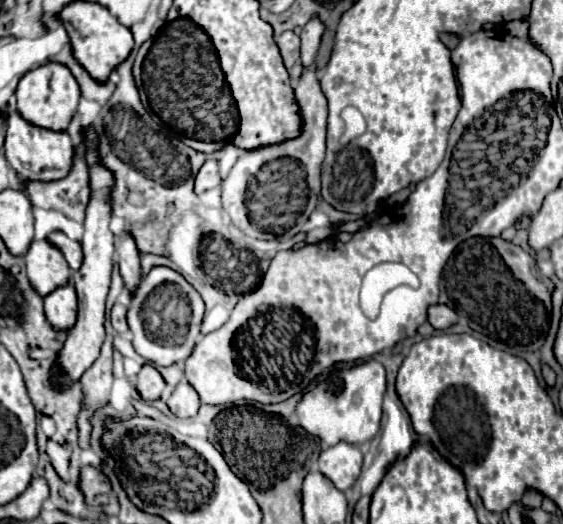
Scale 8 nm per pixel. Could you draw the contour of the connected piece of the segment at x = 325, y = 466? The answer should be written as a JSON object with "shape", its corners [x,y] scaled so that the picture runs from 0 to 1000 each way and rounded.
{"shape":[[[602,844],[588,855],[577,855],[567,870],[567,901],[574,901],[602,935],[616,935],[627,927],[634,908],[641,905],[645,866],[638,851]]]}

